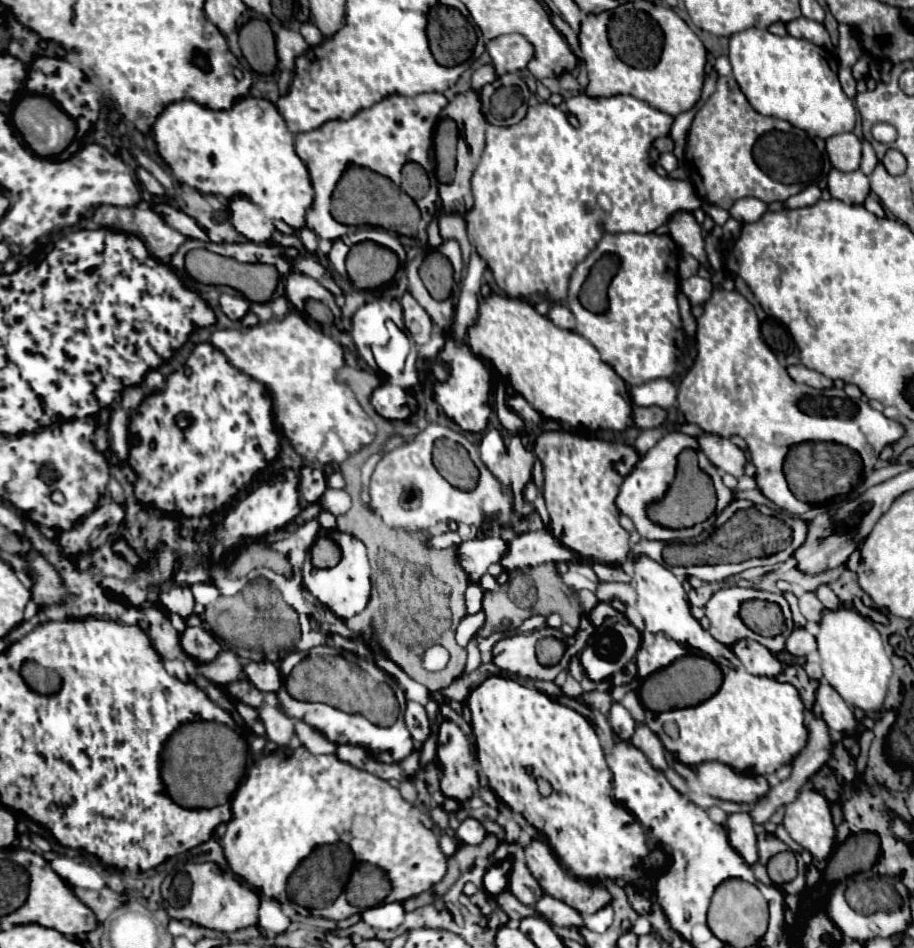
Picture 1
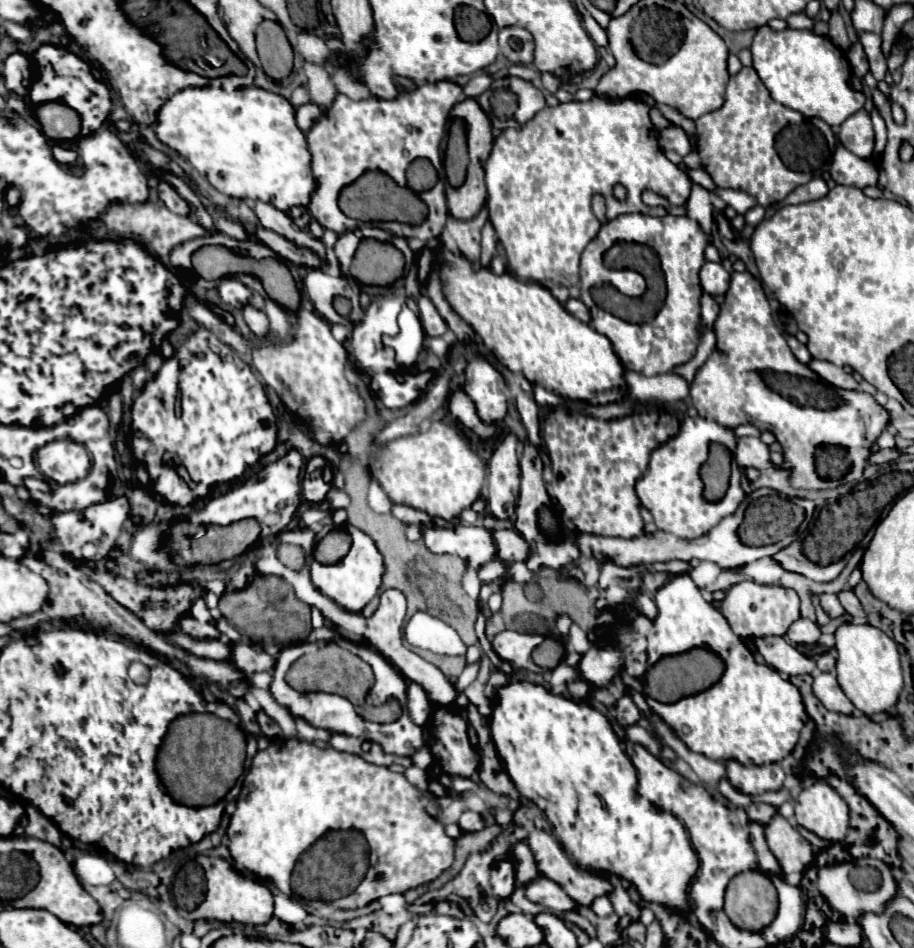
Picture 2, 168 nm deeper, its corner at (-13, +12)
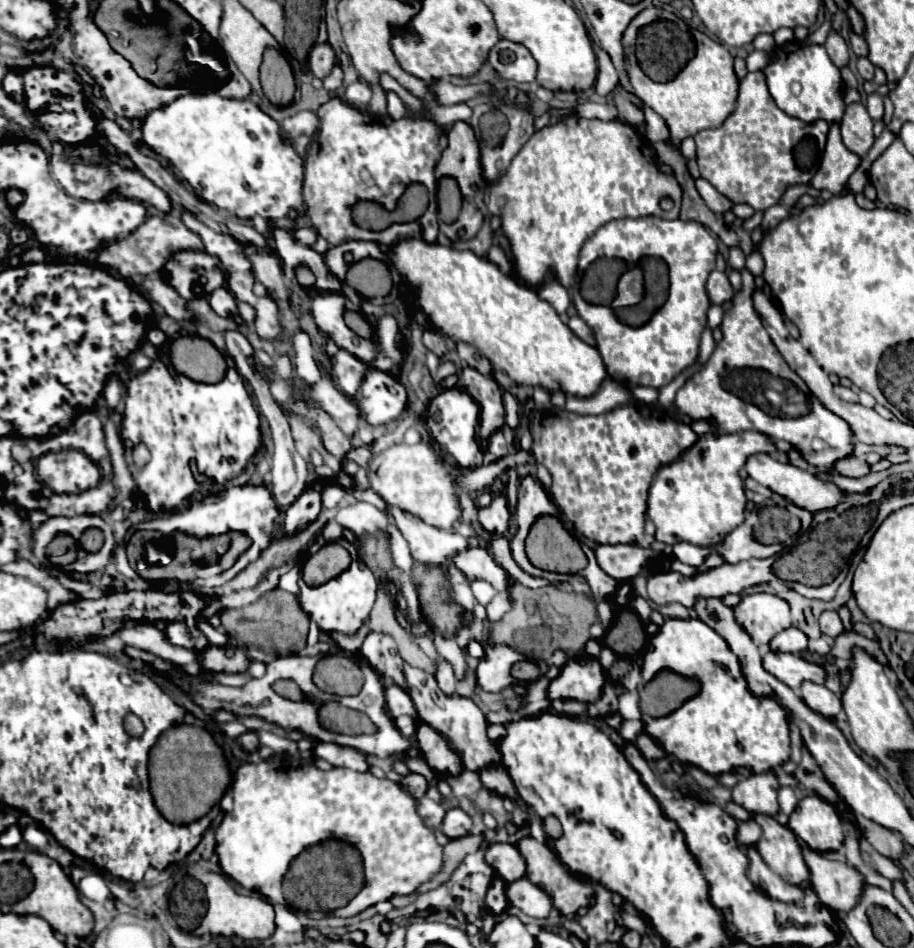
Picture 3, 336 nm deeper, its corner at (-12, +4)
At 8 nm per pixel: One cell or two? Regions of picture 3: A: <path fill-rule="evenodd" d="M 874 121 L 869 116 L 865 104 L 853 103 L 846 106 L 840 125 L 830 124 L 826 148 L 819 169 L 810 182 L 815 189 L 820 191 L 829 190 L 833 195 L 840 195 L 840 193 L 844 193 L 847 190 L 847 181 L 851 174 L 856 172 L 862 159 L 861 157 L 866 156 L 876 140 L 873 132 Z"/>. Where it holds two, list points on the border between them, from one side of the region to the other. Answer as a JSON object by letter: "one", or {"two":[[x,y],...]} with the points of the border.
{"A":{"two":[[840,125],[839,132],[842,143],[860,157]]}}

